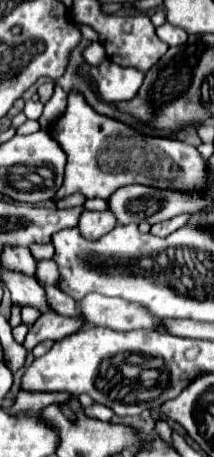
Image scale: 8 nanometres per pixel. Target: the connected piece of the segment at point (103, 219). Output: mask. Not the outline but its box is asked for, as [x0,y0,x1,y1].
[79,211,115,239]

